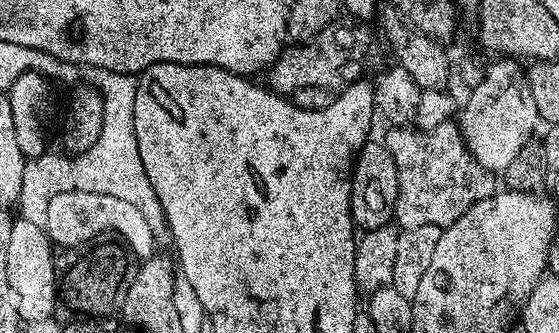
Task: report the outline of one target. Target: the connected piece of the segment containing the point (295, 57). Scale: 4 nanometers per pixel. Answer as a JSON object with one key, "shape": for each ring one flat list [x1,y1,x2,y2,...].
{"shape":[[338,25,321,31,308,42,292,44,281,50,266,71,267,85,281,96,290,96,296,89,313,86,336,92,345,83,357,81,364,70,364,50,360,47,360,38,350,27]]}

